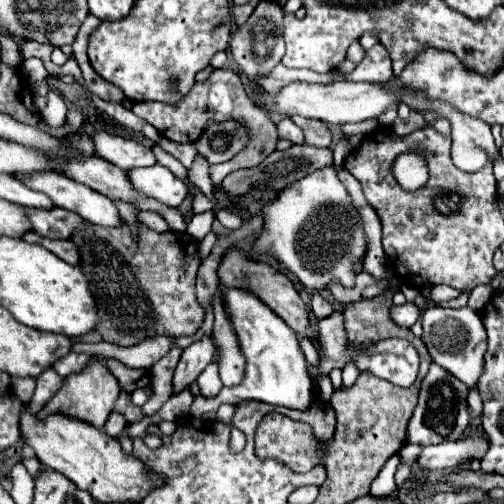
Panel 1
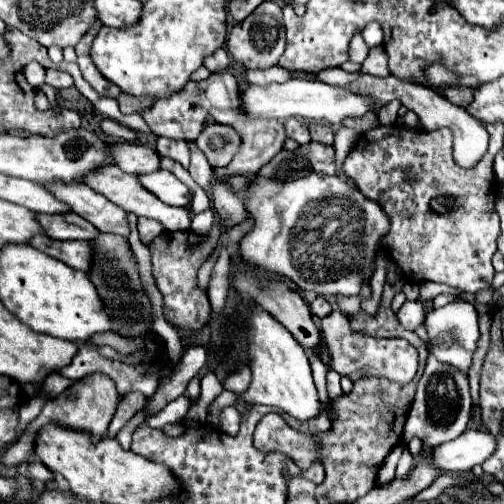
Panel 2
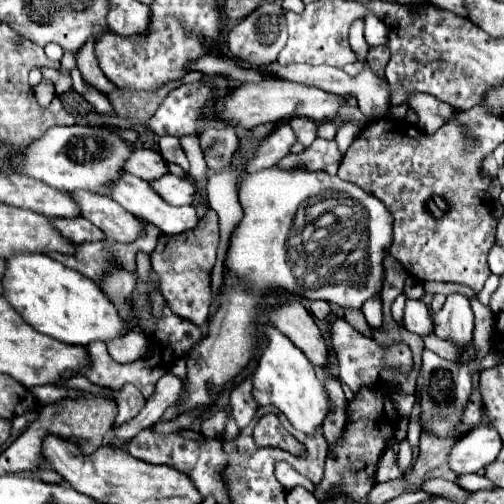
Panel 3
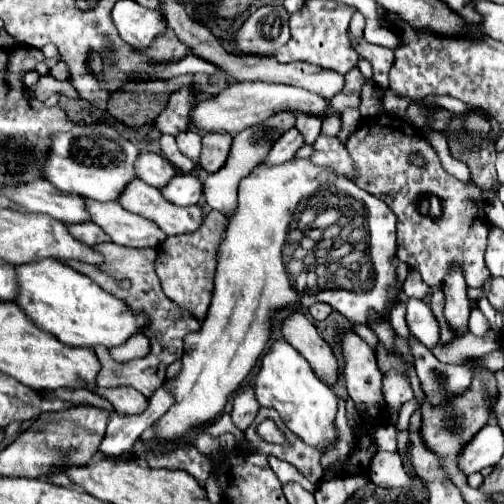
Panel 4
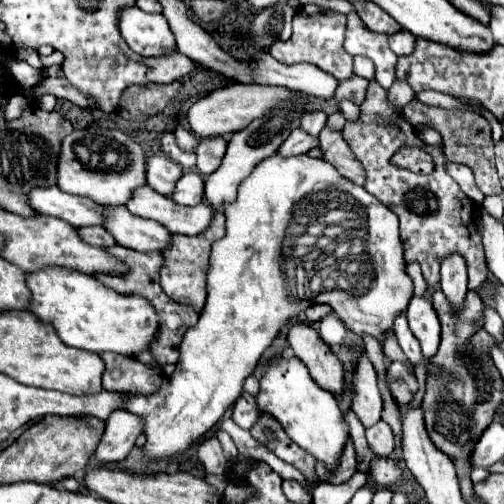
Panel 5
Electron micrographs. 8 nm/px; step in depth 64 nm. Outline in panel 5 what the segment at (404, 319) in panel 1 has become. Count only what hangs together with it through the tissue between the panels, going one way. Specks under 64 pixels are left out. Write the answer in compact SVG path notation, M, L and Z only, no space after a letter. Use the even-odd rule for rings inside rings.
M414 296L408 304L408 324L414 336L418 338L424 360L428 360L436 354L438 344L440 344L440 320L438 314L428 298Z

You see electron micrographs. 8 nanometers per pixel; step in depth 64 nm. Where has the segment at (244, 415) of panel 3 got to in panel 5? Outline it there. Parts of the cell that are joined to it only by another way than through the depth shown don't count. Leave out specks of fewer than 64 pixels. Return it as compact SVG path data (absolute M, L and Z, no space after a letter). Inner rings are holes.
M244 392L244 394L236 400L236 404L234 404L232 420L234 420L240 428L250 430L250 428L256 424L258 416L260 416L260 408L258 408L256 400L254 400L250 394Z

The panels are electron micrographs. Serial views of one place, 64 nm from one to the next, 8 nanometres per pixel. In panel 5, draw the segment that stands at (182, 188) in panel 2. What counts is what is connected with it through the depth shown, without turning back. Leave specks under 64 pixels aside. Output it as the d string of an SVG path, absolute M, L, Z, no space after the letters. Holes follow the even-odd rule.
M186 172L176 184L176 192L172 200L184 206L200 204L204 200L204 178L196 172Z

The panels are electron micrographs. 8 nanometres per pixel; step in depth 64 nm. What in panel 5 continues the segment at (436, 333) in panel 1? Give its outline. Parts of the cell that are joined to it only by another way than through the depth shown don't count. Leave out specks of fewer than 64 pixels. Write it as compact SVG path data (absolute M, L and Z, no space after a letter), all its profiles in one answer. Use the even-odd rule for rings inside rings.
M448 254L442 260L440 266L440 286L446 298L452 302L452 306L462 306L464 296L468 292L466 288L466 260L460 254Z

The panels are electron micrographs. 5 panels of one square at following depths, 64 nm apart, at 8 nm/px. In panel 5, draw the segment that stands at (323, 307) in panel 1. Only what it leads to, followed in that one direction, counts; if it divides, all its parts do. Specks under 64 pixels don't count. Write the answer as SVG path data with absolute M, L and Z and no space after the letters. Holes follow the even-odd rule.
M312 304L308 310L306 310L306 320L308 322L318 322L318 320L322 320L326 314L330 314L332 312L332 308L328 306L328 304Z

